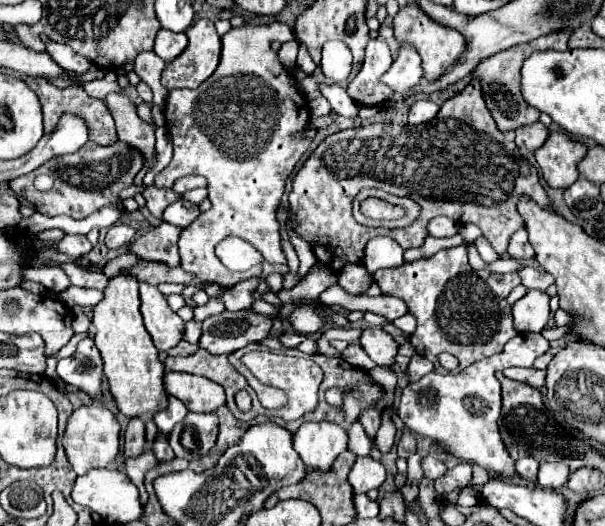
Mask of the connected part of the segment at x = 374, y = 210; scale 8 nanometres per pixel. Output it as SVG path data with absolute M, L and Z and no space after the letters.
M367 199L363 203L361 211L363 211L363 215L367 215L367 217L375 220L394 220L405 215L405 210L401 209L401 207L389 205L389 203L379 201L379 199Z

